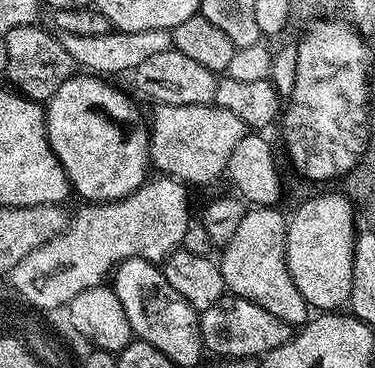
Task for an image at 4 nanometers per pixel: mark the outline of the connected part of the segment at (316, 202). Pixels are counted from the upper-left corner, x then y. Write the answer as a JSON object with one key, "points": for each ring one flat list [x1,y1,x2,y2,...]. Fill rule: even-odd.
{"points":[[340,194,325,198,318,195,309,197,309,201,302,202,293,211,292,217,290,213,287,218,286,263,294,279,294,287,302,291,302,299,306,299,308,306,316,311,336,311,348,304,352,286,352,264,354,263,354,243,358,232,358,221,354,216,353,205,347,197]]}

